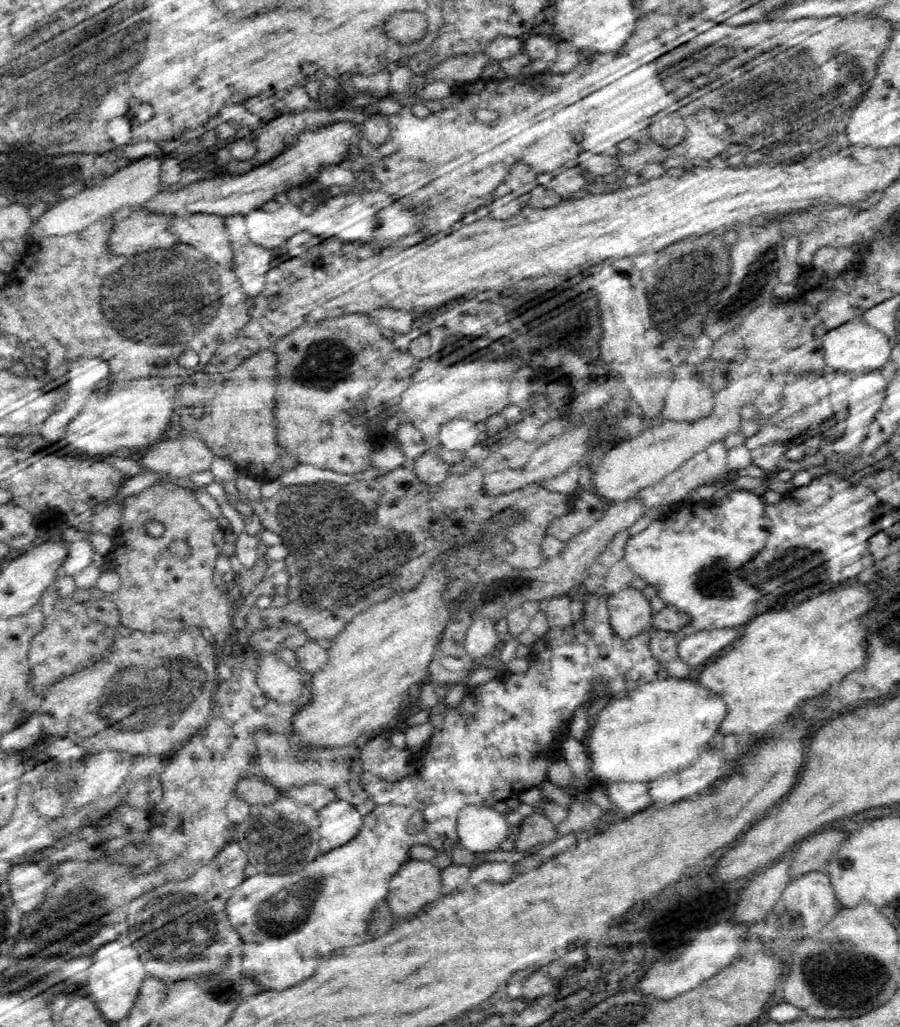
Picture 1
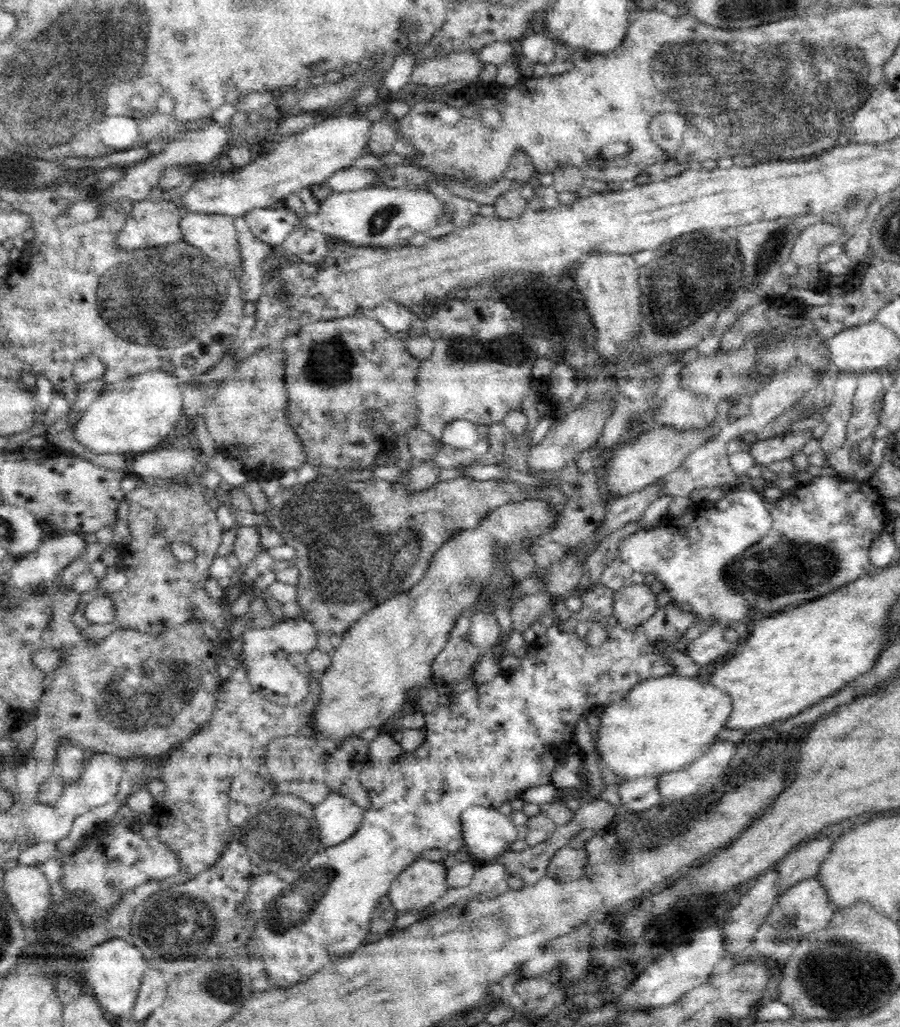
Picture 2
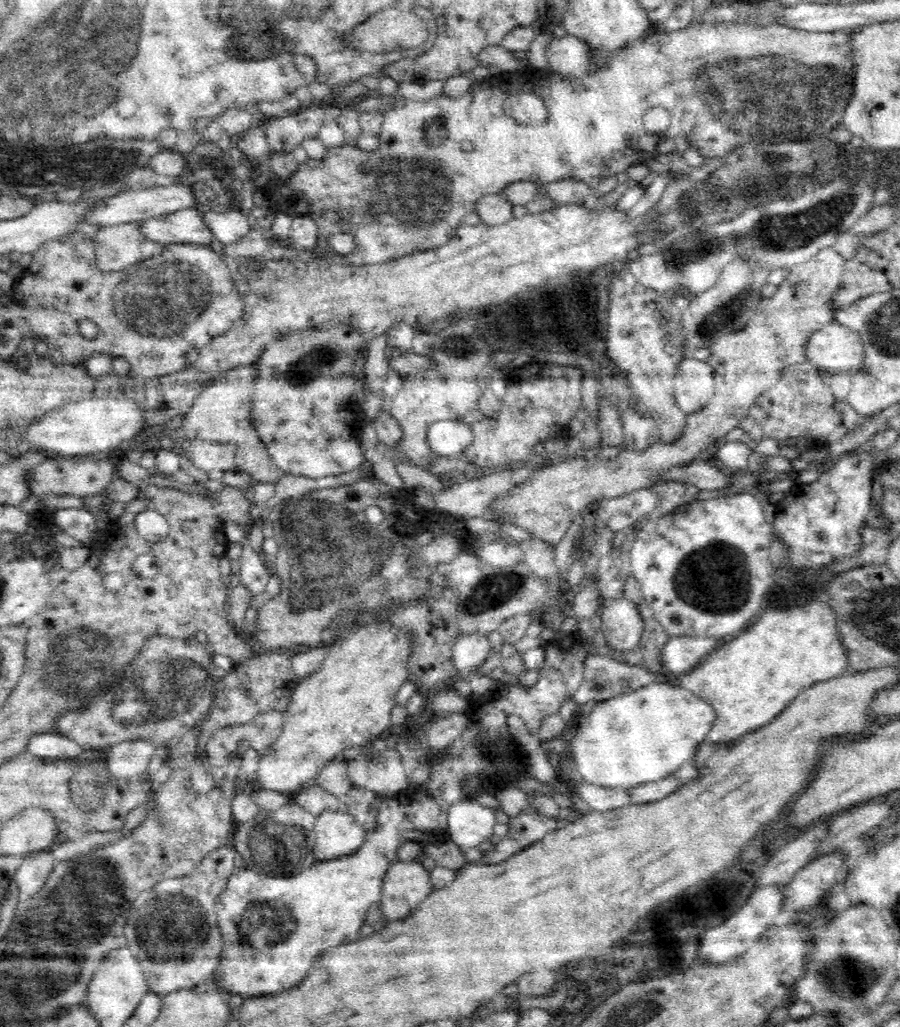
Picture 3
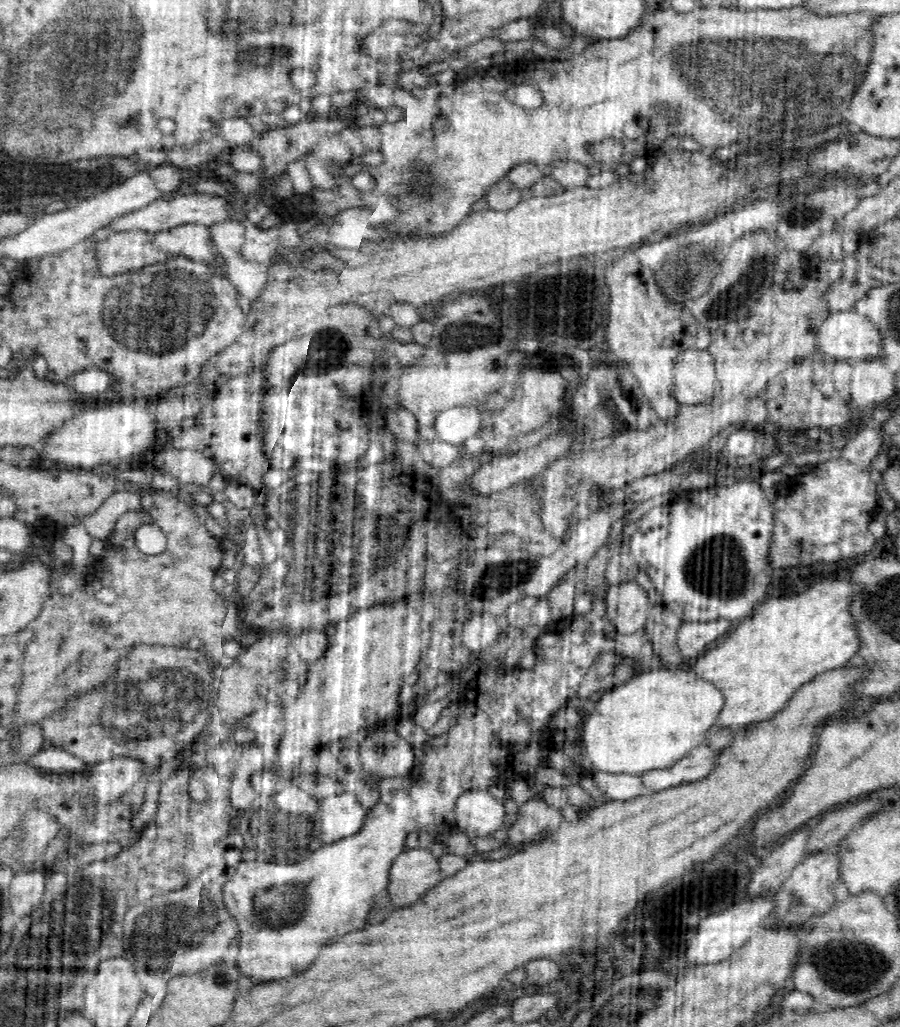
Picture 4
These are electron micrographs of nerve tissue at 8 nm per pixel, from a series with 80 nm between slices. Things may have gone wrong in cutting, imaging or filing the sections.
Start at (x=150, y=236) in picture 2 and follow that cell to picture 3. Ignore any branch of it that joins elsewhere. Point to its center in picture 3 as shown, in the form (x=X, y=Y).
(x=117, y=248)

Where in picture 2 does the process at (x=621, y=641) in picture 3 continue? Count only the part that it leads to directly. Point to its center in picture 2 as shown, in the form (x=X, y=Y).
(x=634, y=604)

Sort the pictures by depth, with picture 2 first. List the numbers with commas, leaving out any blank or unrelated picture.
2, 1, 4, 3

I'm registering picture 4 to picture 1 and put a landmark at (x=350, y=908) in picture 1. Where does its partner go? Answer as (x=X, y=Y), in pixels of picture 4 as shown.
(x=353, y=896)

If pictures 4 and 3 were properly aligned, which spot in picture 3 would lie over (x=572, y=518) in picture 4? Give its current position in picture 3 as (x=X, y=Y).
(x=569, y=530)

